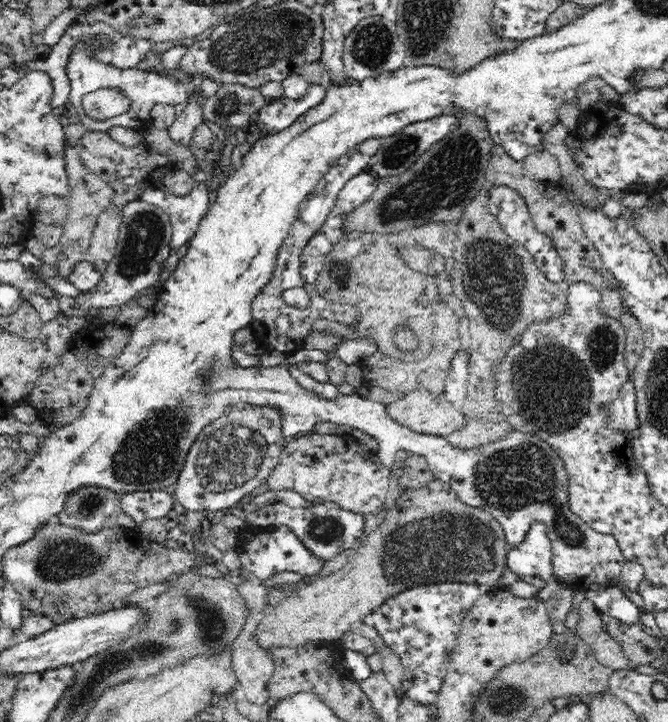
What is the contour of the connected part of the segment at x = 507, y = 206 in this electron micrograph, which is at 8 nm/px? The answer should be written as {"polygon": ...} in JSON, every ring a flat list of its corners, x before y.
{"polygon":[[494,186,488,189,487,192,487,210,496,217,496,220,501,224,501,228,512,239,520,242,528,251,536,258,537,265,545,271,545,275,554,282,561,281,565,276,564,269,562,268,562,261,558,253,553,250,550,241,538,232,535,222,532,221,528,212,526,200,518,194,518,190,510,188,510,186]]}

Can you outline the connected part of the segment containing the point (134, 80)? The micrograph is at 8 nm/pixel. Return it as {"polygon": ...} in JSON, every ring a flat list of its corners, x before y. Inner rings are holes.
{"polygon":[[84,51,73,52,73,57,69,62,69,77,71,80,72,90,69,94,69,101,77,109,77,113,80,117,80,124,84,125,88,131,100,130,108,131,114,127,122,127,126,130,143,132,144,129,152,124,152,109,157,104,170,104,176,105,180,102,188,100,189,87,184,81,178,79,176,76,162,76,158,73,158,69,155,71,152,65,147,67,135,66,128,70,116,69,110,65,104,65,96,59,88,59],[97,90,112,90,120,93,122,97,128,101,128,108,114,116,114,118,108,118,98,122,90,118,83,107,83,96,89,92,96,92]]}

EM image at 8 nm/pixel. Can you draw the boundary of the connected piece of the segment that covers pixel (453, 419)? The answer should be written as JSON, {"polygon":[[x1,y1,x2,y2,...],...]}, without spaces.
{"polygon":[[412,390,384,408,394,422,420,434,447,437,465,424,458,406,424,390]]}

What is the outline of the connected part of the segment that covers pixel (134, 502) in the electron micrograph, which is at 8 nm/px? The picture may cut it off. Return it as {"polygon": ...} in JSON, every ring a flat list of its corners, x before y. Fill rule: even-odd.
{"polygon":[[170,489,136,491,120,495,121,510,131,516,138,524,148,519,164,518,174,508]]}

